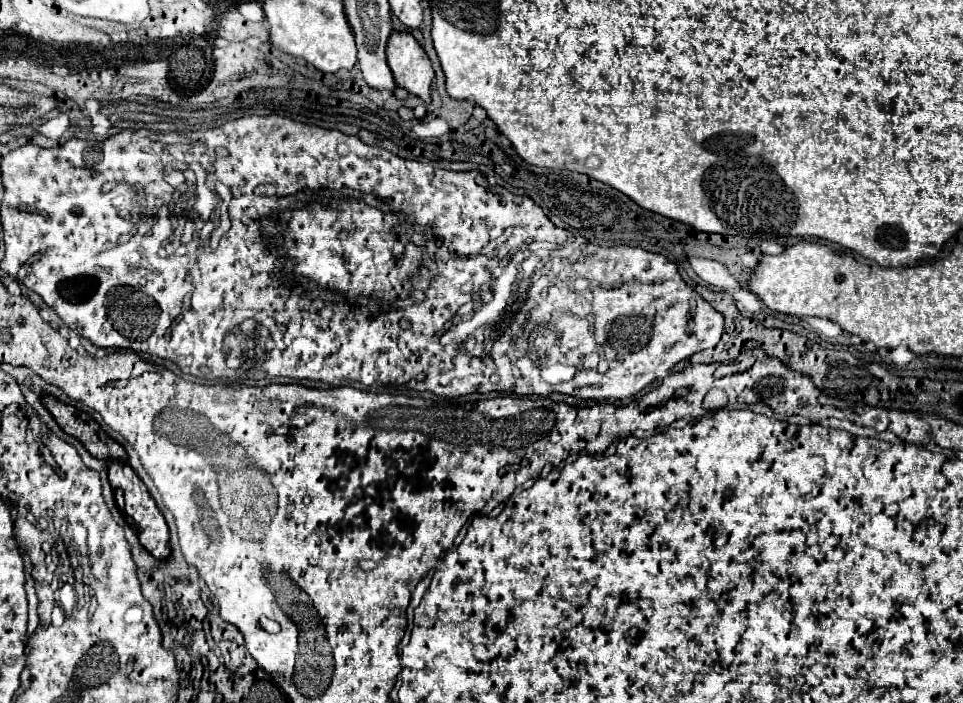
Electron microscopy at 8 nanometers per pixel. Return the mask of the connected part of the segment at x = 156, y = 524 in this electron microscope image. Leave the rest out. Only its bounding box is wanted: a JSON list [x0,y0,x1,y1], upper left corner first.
[109,461,171,559]

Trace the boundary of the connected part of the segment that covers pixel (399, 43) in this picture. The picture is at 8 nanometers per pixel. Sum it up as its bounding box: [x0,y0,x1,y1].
[387,33,433,103]

